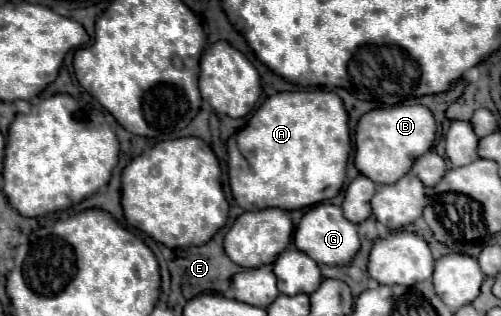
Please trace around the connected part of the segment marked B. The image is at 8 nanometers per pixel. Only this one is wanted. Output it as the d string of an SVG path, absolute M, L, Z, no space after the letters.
M414 104L370 110L358 120L356 126L354 166L360 174L364 174L376 184L398 182L412 168L412 162L432 148L434 134L436 122L426 106Z

